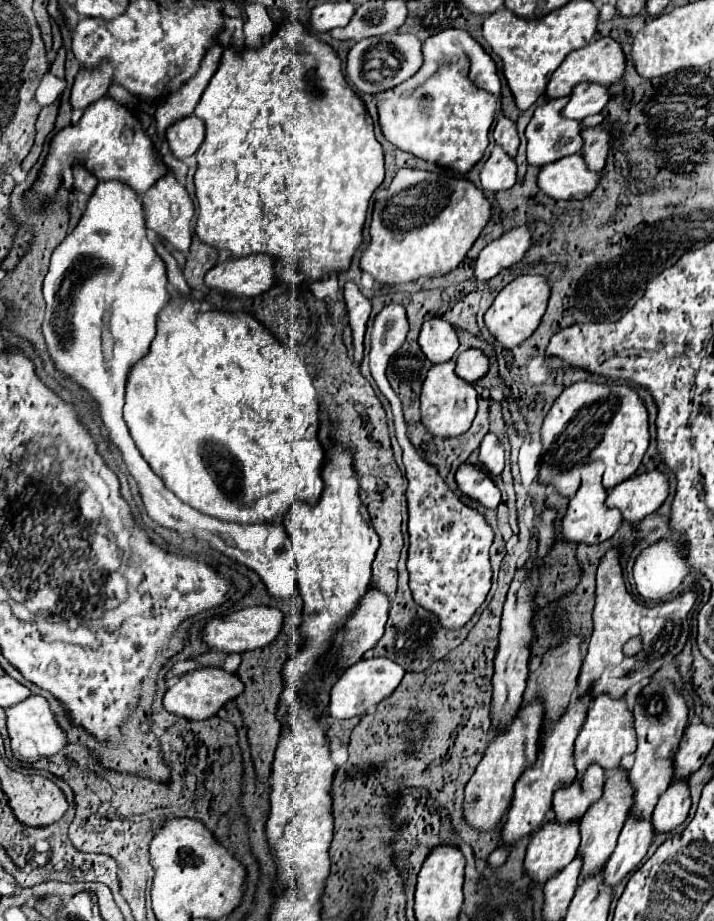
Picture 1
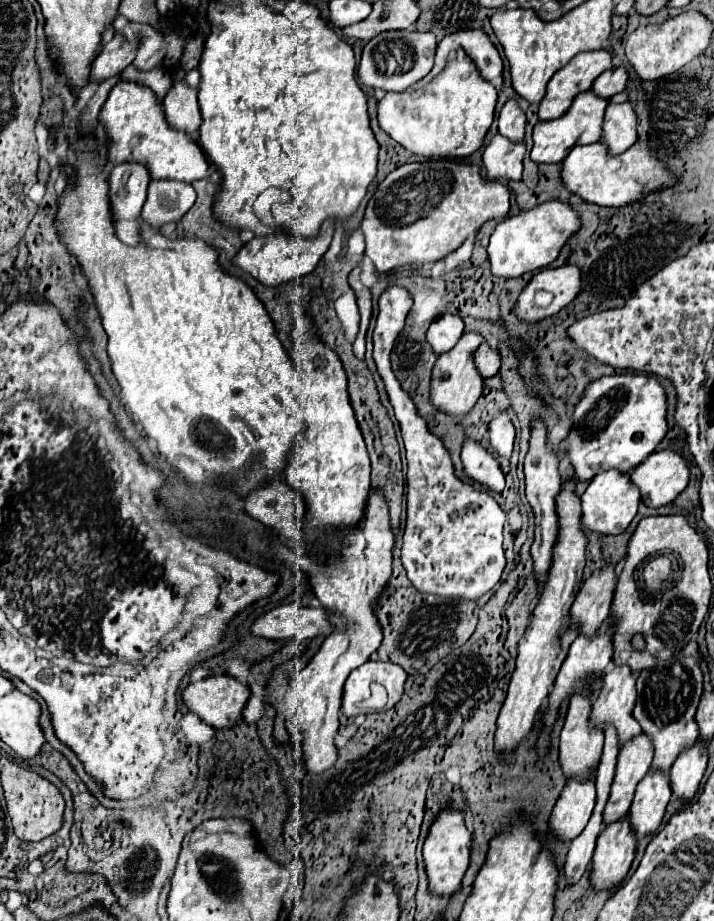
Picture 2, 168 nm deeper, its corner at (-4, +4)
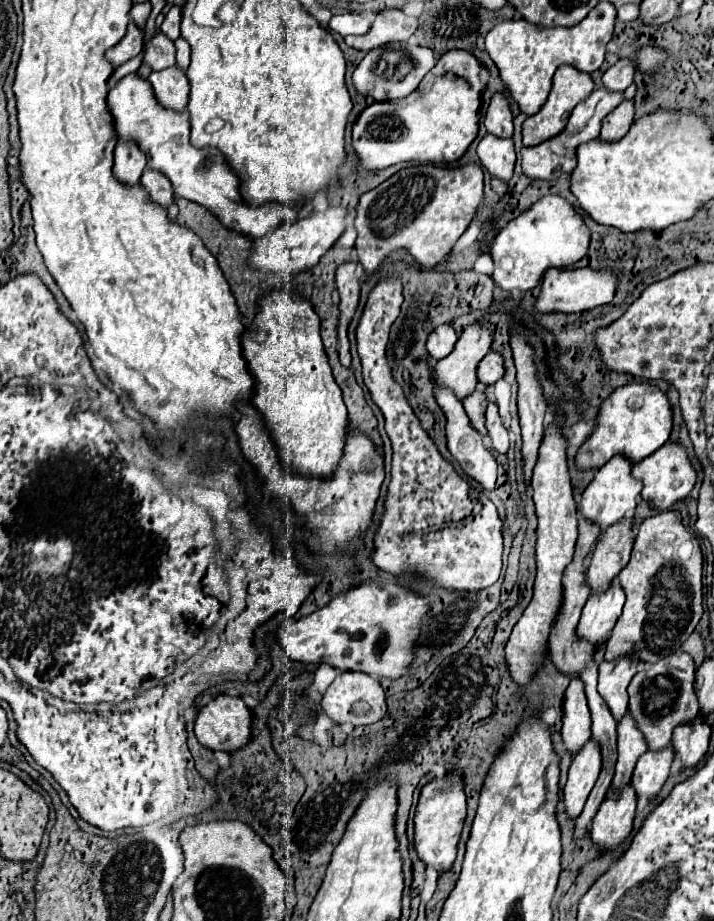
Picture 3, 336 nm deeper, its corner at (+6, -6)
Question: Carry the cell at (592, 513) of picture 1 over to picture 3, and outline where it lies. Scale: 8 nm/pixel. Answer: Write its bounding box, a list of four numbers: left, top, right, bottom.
[579,456,641,530]

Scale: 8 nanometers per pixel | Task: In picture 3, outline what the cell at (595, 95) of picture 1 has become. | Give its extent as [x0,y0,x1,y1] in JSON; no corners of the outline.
[603,58,635,92]

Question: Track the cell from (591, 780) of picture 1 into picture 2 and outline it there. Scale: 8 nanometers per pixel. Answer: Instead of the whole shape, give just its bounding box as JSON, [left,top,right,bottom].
[559,694,603,776]

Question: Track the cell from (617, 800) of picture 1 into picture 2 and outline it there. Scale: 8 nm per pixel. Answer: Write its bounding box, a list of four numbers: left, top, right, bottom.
[603,734,653,824]

